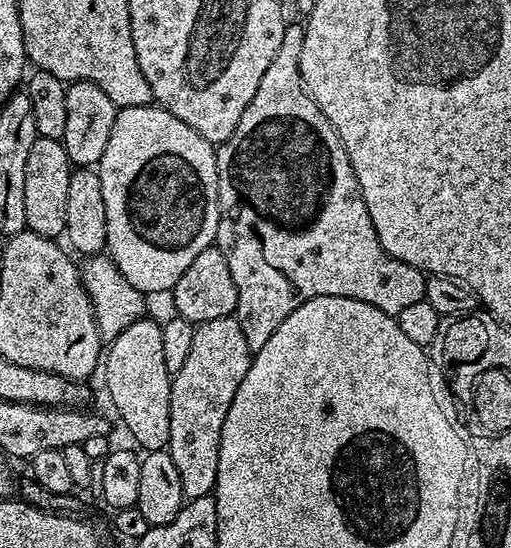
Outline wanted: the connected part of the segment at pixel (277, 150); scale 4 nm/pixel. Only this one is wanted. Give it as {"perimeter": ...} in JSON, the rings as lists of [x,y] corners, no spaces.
{"perimeter":[[[289,23],[282,34],[282,42],[278,46],[278,54],[274,54],[274,62],[262,74],[262,82],[258,82],[258,90],[254,98],[250,98],[250,106],[246,106],[242,119],[238,121],[238,130],[230,134],[225,144],[216,148],[218,162],[218,202],[220,203],[220,217],[214,246],[222,250],[222,258],[226,258],[226,266],[230,266],[230,278],[234,278],[234,286],[238,290],[238,302],[234,313],[238,326],[242,326],[242,335],[246,338],[246,346],[253,353],[262,350],[266,341],[302,302],[310,302],[310,298],[319,296],[341,296],[354,298],[358,302],[366,302],[370,306],[378,306],[387,316],[397,316],[406,306],[424,299],[425,273],[419,272],[414,266],[402,262],[384,249],[382,242],[378,242],[378,234],[374,230],[374,222],[370,222],[370,210],[366,210],[366,202],[362,198],[362,190],[358,186],[358,178],[354,178],[354,166],[350,166],[350,158],[326,114],[318,110],[314,98],[304,89],[304,79],[300,73],[302,62],[302,42],[304,41],[304,24]]]}

